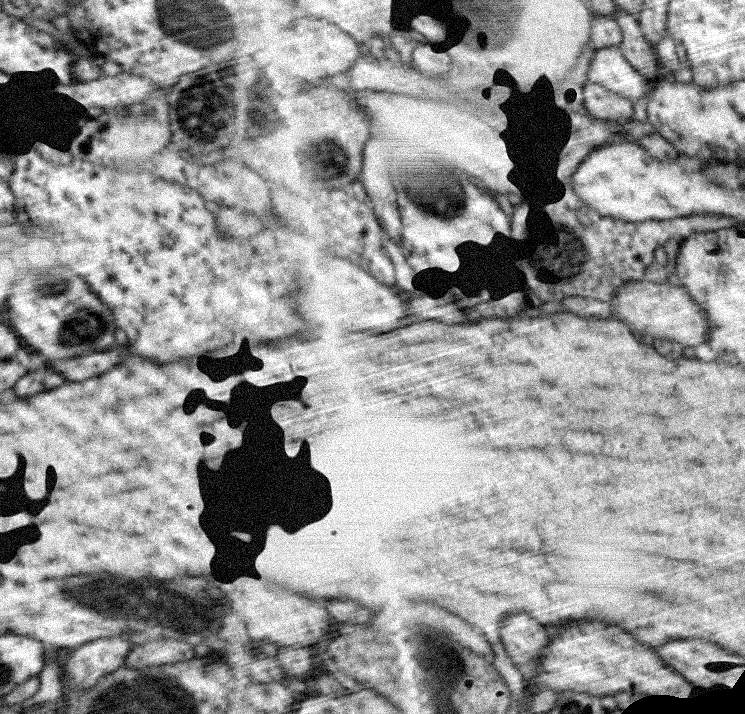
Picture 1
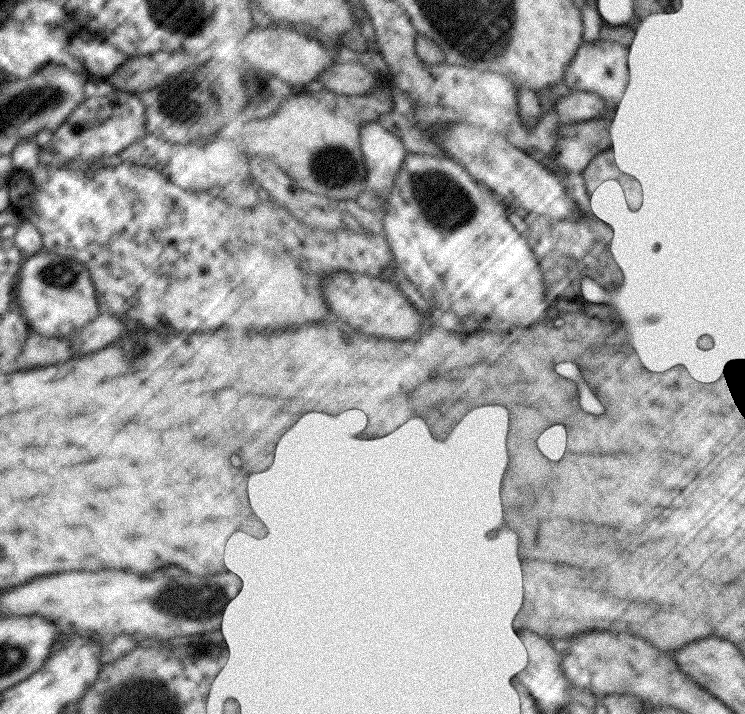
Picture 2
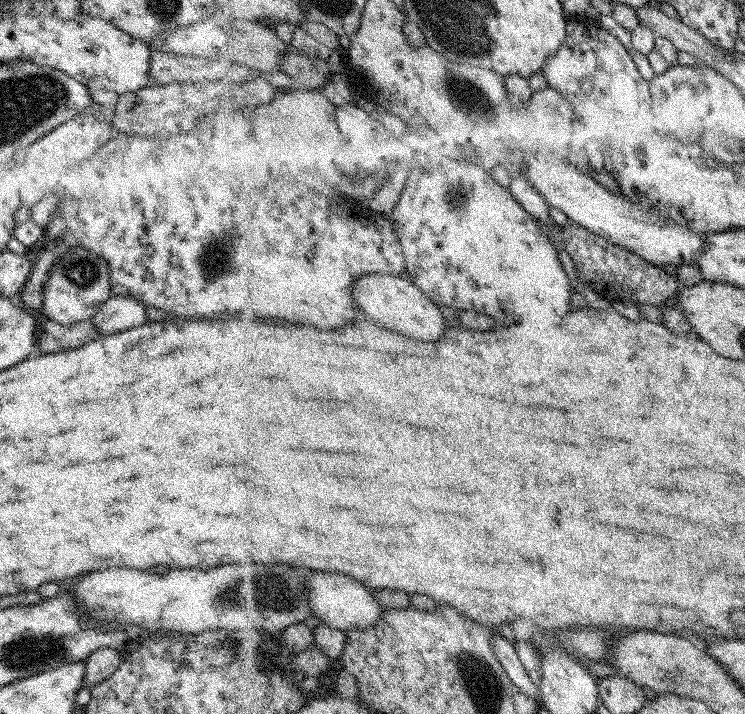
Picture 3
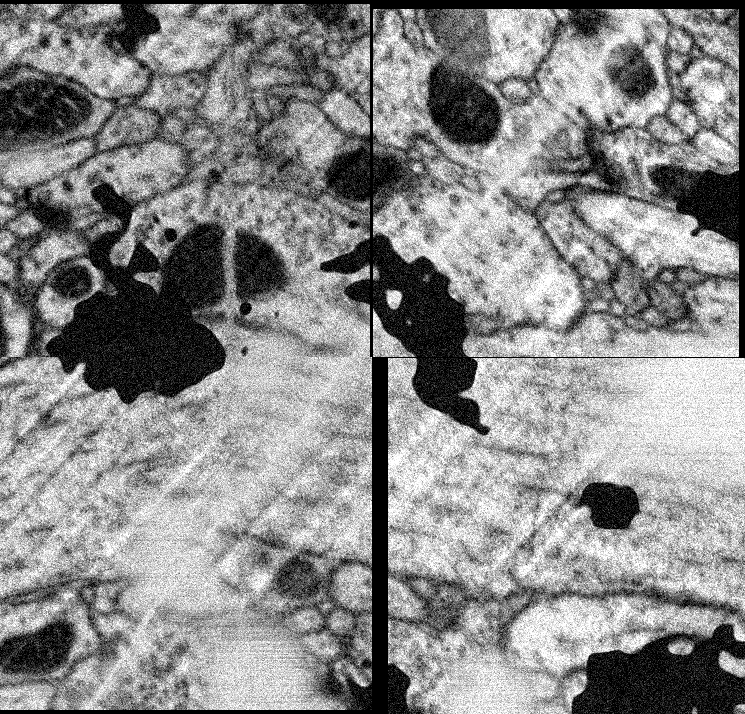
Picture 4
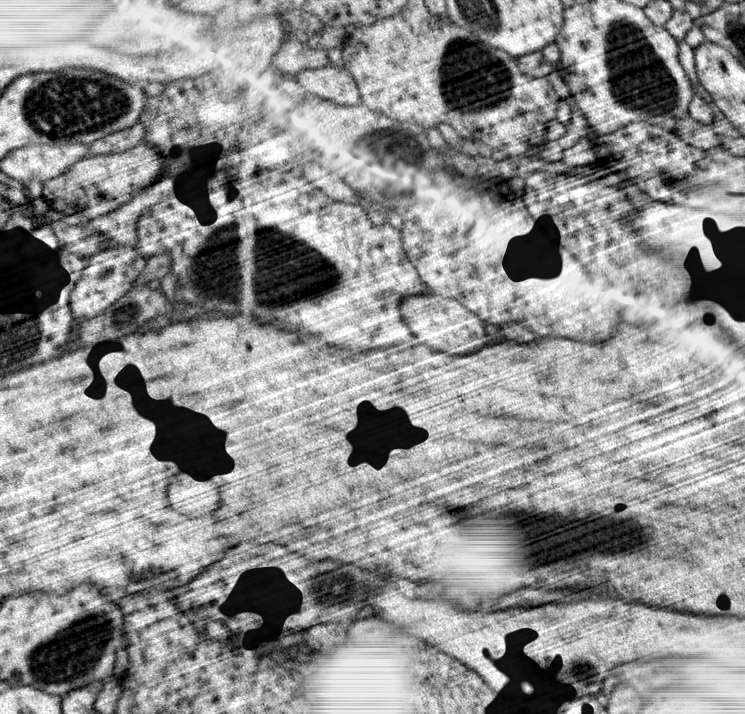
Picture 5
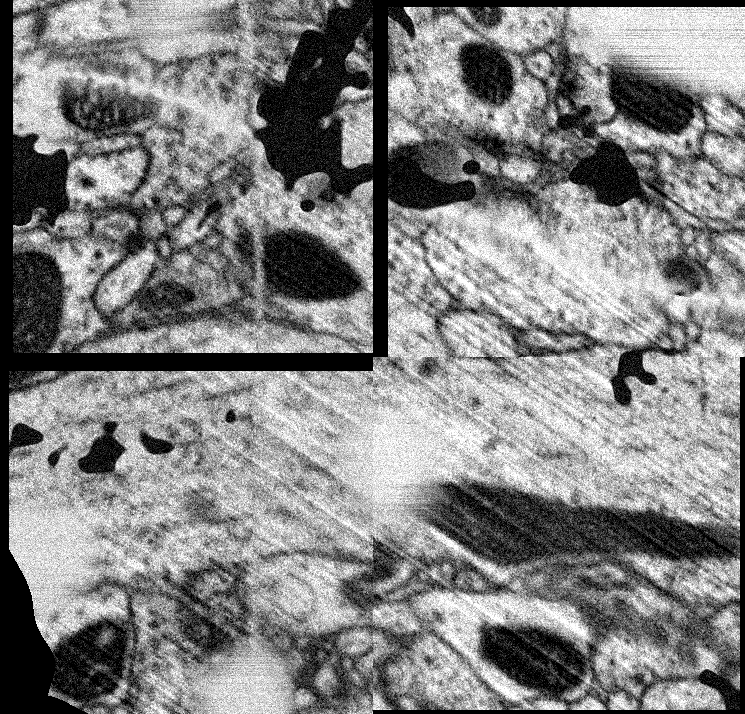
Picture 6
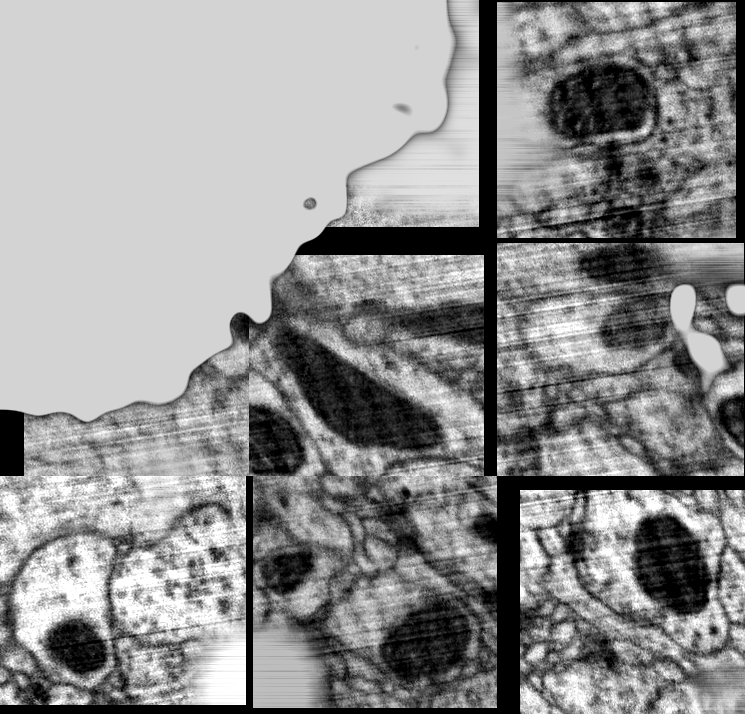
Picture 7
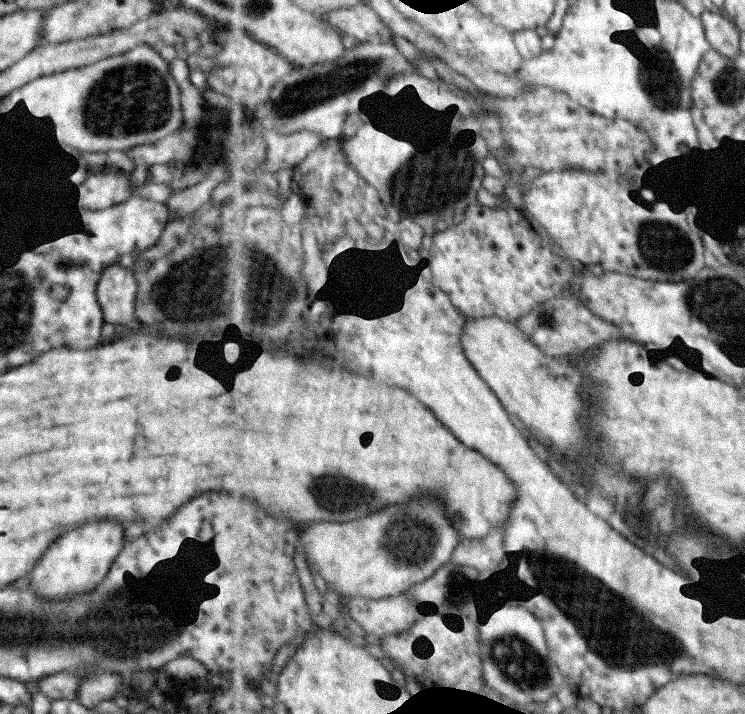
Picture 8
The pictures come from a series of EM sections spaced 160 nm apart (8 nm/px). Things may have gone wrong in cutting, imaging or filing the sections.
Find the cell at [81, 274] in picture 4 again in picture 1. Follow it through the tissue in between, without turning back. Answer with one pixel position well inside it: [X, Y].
[52, 311]

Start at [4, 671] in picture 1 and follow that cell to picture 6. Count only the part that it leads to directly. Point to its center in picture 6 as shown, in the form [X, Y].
[76, 650]

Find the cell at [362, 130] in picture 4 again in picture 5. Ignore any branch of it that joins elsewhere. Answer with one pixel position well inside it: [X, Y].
[335, 83]

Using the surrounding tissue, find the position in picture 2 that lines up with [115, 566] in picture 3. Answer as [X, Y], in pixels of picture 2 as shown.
[104, 567]

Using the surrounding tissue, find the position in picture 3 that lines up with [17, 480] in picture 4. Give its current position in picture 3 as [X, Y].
[35, 476]

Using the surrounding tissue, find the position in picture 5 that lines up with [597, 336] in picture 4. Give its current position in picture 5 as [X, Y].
[608, 339]

